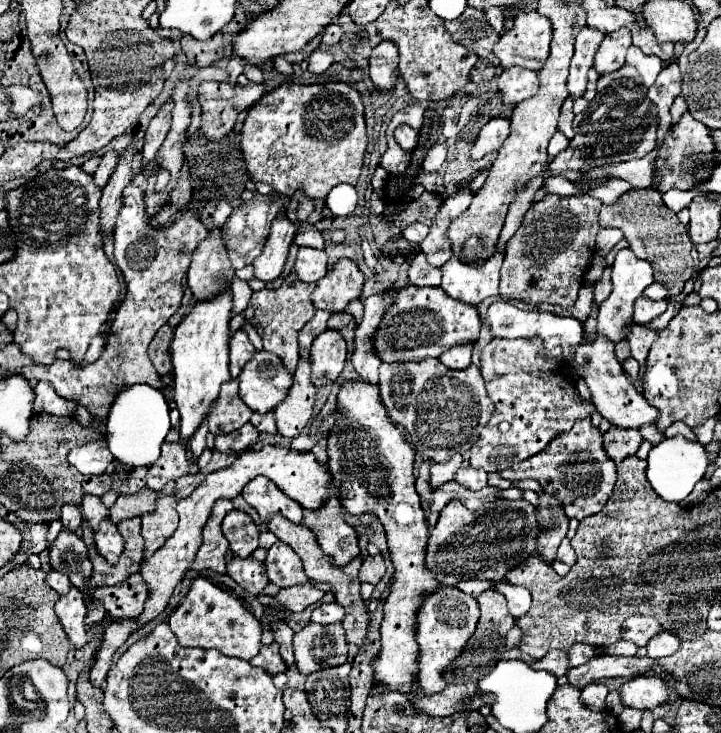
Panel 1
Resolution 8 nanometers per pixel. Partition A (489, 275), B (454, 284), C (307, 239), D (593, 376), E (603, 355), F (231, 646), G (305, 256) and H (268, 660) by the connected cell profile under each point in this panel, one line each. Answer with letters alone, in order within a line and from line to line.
A B
C
D E
F
G
H

